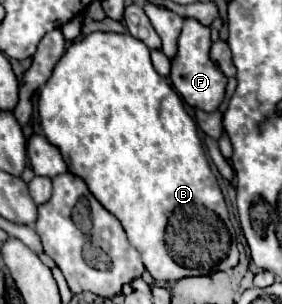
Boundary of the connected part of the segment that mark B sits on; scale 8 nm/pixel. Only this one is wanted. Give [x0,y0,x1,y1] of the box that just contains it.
[38,32,238,282]

